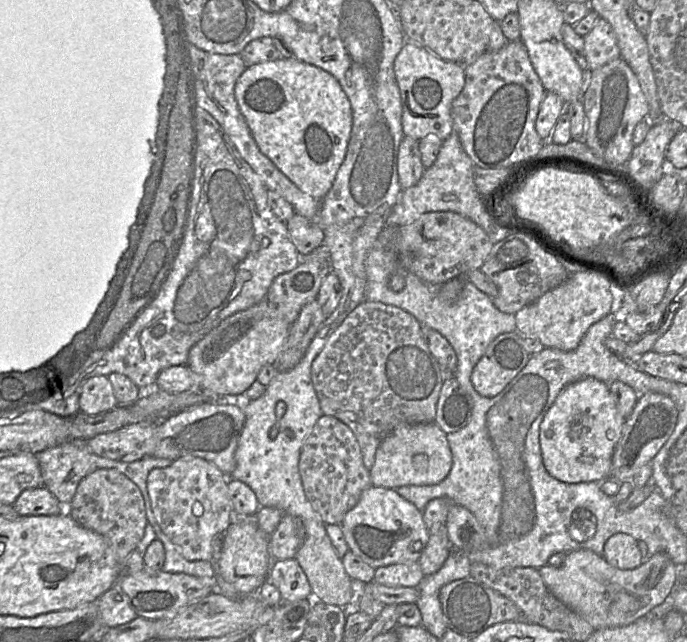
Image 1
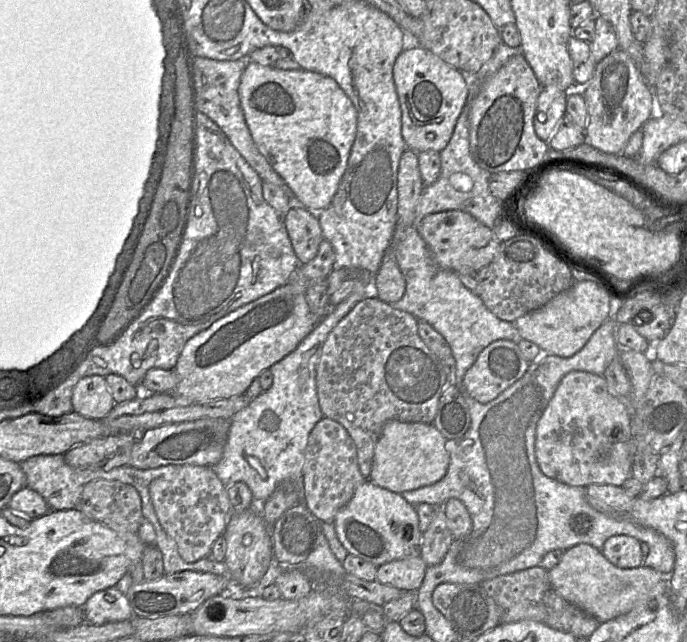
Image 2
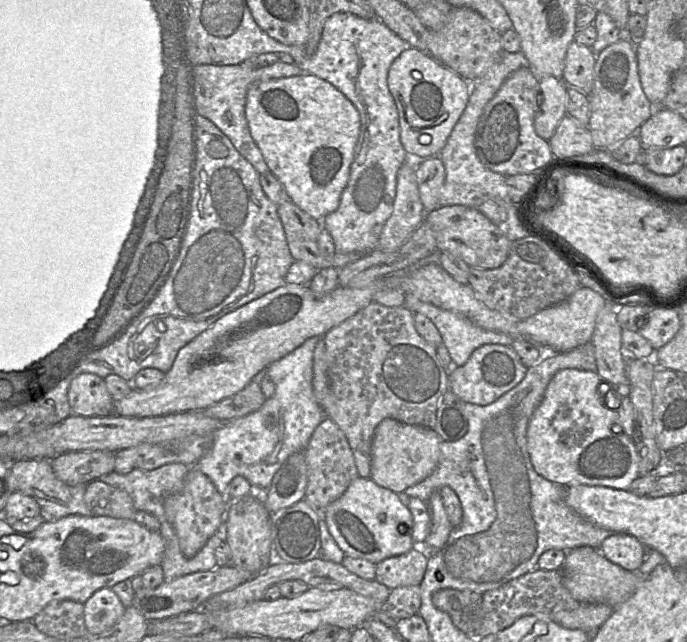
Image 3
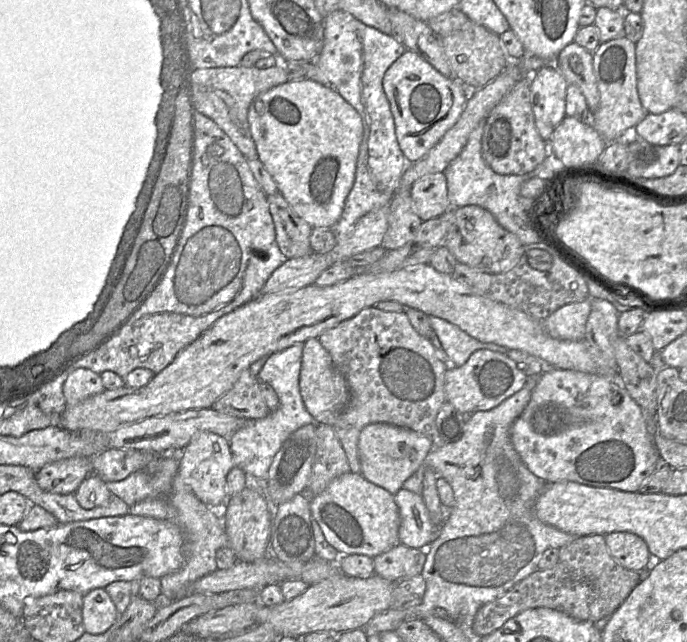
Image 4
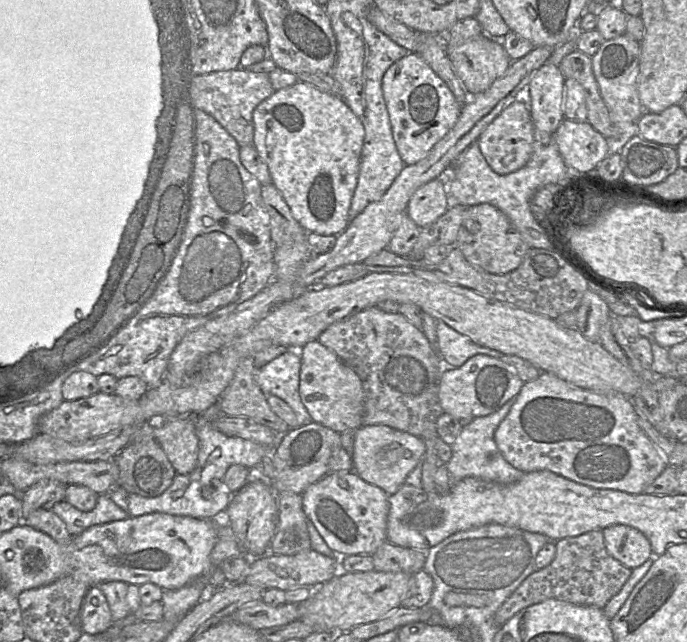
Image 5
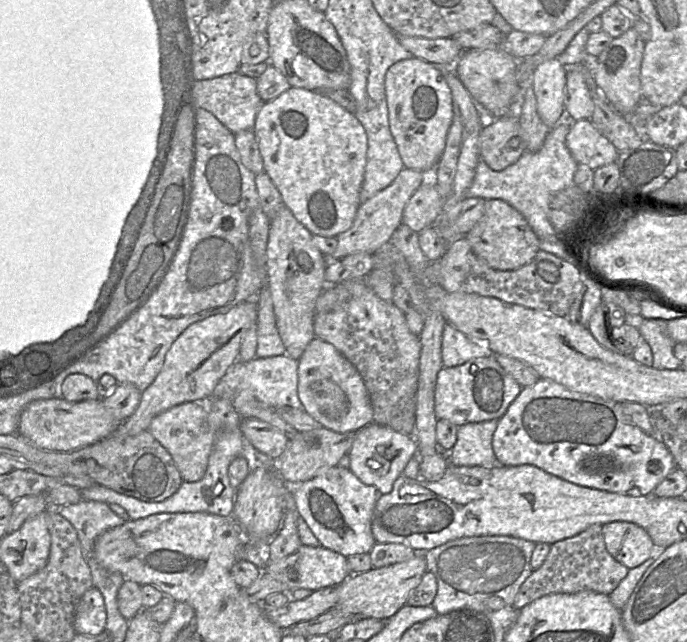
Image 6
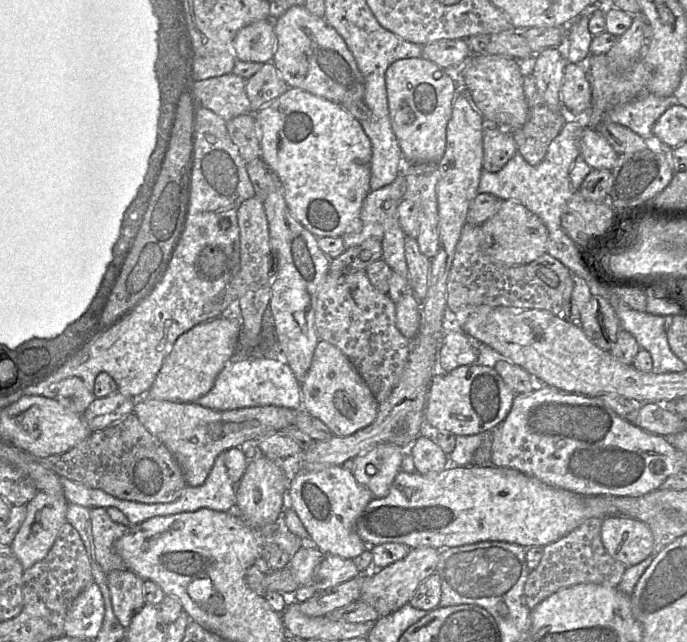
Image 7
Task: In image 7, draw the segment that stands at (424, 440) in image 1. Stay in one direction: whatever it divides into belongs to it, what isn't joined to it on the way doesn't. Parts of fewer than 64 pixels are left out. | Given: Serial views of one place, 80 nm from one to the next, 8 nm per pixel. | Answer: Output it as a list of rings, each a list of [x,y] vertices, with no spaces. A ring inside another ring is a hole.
[[[380,444],[354,458],[352,471],[356,481],[367,487],[374,498],[388,495],[390,487],[401,471],[406,449],[392,444]]]

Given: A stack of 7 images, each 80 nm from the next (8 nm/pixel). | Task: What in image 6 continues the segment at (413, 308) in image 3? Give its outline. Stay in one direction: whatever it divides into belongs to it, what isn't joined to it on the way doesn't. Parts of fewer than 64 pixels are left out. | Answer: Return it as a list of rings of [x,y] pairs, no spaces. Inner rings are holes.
[[[447,323],[443,330],[442,335],[442,362],[443,367],[451,368],[463,365],[474,358],[490,357],[493,356],[496,359],[495,354],[487,345],[486,342],[474,339],[457,330],[453,325]]]

